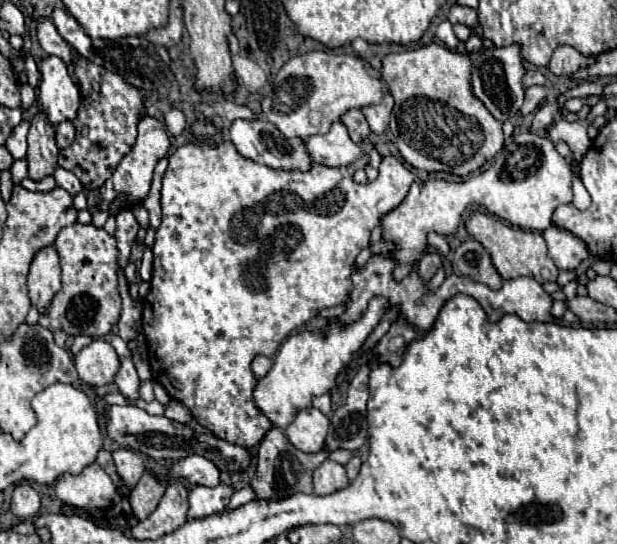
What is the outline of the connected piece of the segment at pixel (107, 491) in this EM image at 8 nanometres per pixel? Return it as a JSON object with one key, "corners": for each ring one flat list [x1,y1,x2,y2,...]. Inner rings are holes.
{"corners":[[98,463,88,465,78,475,62,475,56,481,56,497,68,505,88,511,96,519,132,513,128,499,116,493,116,485]]}

